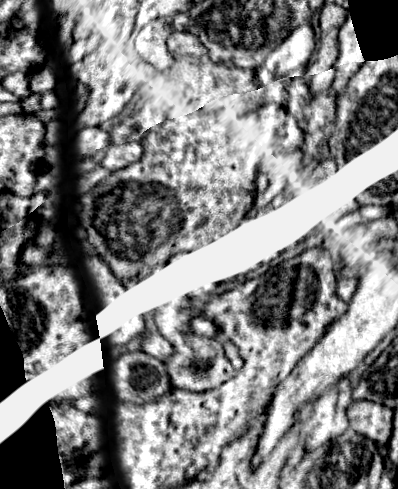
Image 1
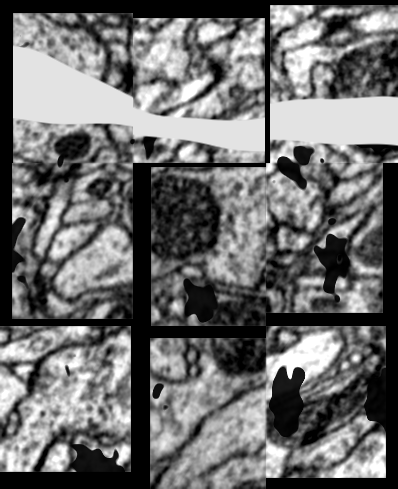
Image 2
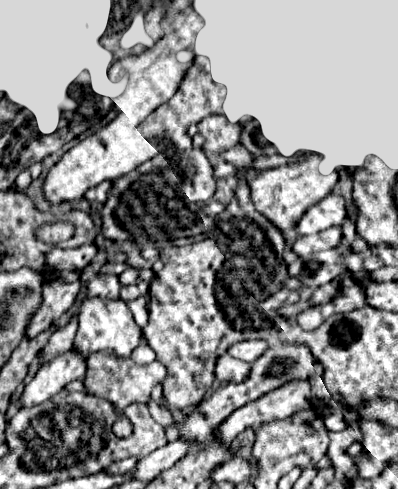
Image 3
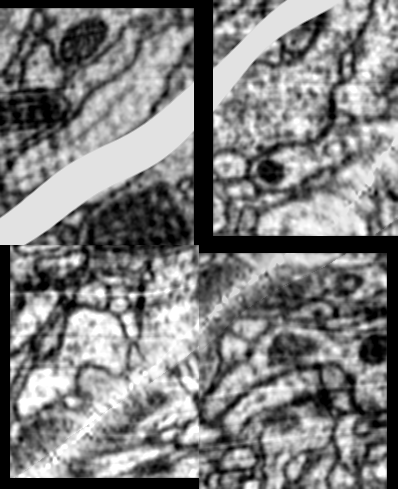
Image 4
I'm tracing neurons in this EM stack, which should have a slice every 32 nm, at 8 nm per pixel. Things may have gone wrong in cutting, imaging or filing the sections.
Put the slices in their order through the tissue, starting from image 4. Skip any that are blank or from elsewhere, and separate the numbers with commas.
4, 3, 2, 1

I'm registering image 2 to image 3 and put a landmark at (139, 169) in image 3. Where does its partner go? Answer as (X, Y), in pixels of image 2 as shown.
(265, 378)

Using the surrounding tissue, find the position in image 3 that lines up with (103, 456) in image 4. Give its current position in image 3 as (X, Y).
(68, 483)

